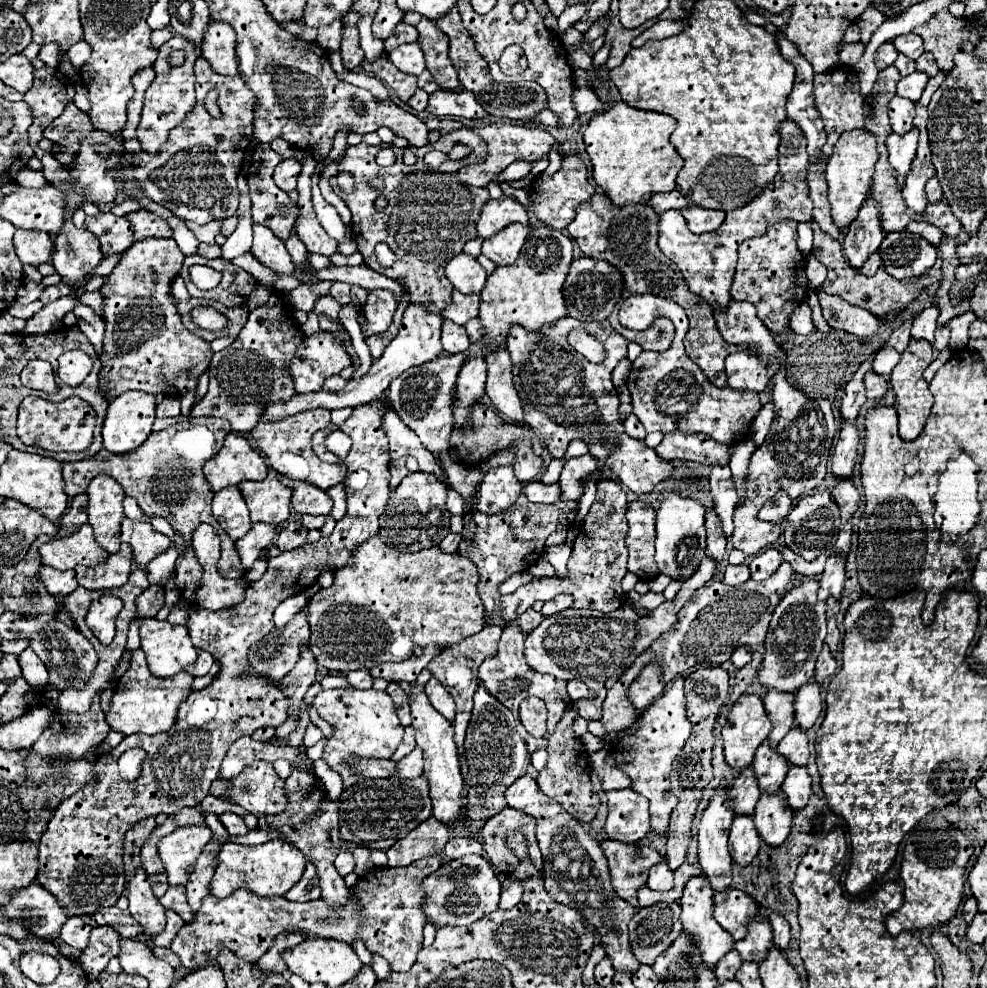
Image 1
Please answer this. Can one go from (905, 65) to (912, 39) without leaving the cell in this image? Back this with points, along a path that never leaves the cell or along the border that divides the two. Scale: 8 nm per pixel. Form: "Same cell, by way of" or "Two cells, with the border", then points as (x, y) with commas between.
Two cells, with the border (899, 53), (915, 61)

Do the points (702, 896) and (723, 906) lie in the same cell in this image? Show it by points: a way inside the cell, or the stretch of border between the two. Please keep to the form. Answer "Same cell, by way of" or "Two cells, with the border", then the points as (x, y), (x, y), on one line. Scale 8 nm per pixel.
Two cells, with the border (715, 893), (713, 895), (714, 918), (726, 932), (732, 935), (735, 941)

